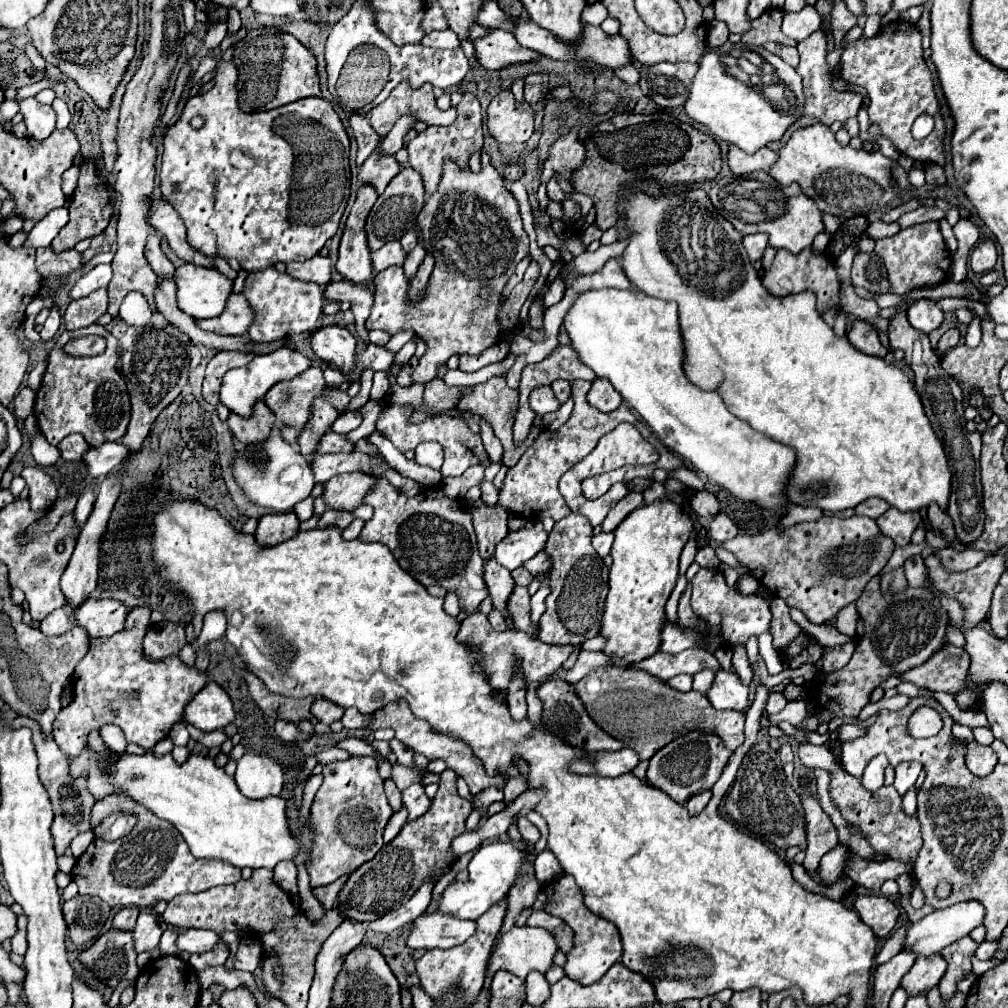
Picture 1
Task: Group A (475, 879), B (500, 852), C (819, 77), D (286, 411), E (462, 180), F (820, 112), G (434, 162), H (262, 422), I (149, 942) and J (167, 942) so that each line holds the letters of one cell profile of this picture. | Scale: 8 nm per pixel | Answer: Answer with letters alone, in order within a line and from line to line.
A B
C F
D
E
G
H
I
J

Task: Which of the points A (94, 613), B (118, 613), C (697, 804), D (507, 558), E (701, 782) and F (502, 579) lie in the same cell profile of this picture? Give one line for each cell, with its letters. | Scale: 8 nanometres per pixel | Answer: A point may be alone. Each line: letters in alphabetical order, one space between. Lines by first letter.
A B
C
D
E
F

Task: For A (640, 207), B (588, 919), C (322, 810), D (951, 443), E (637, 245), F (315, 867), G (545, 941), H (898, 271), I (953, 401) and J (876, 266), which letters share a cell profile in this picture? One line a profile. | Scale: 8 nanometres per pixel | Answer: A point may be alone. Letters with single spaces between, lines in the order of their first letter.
A E
B
C F
D I
G
H
J

